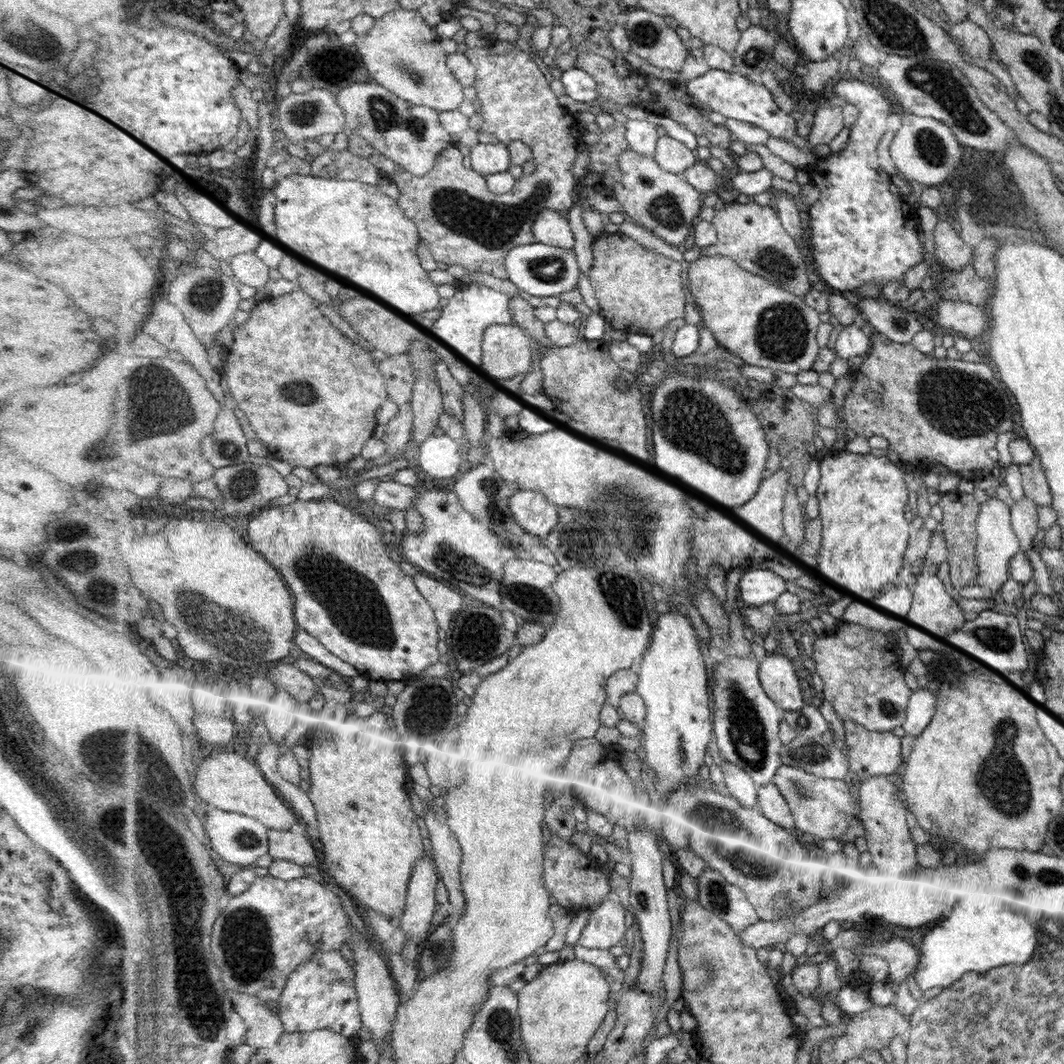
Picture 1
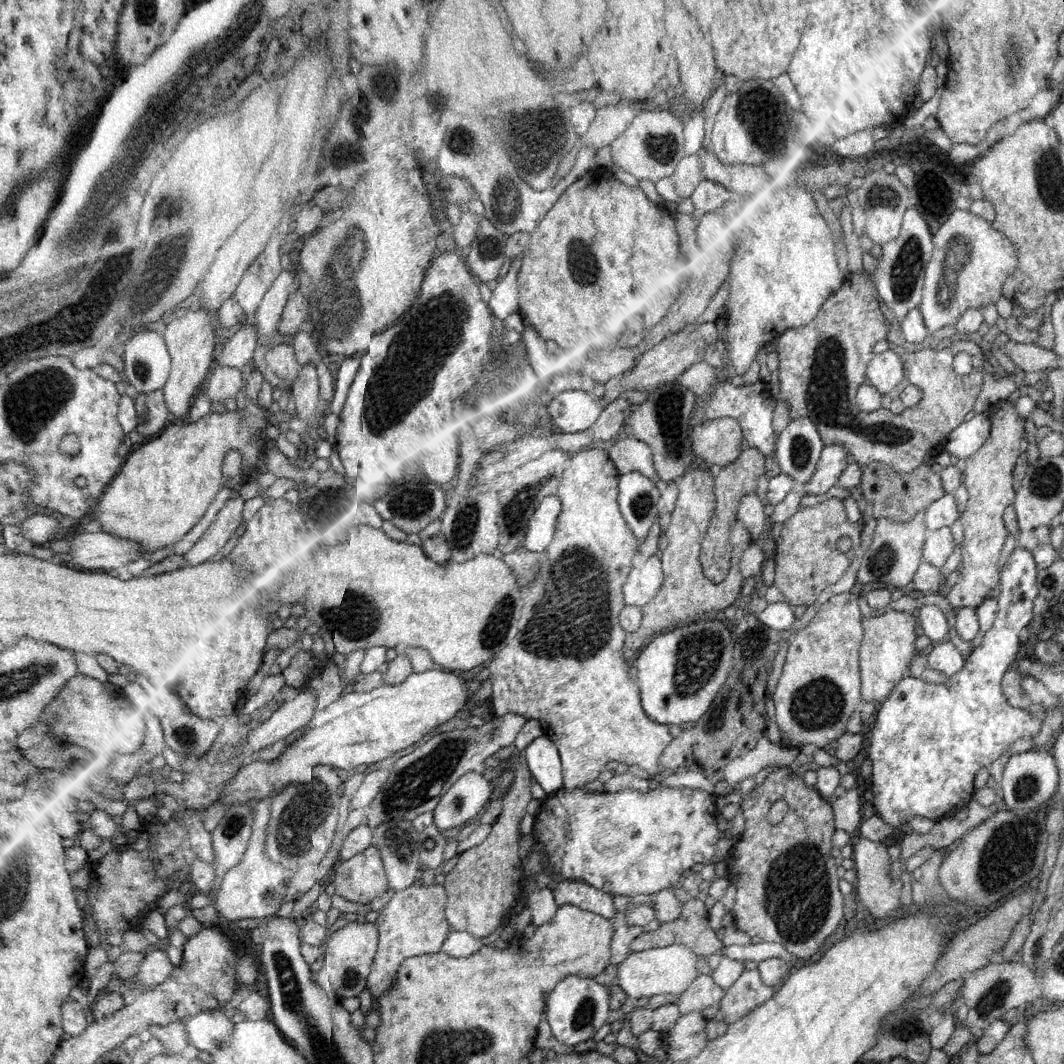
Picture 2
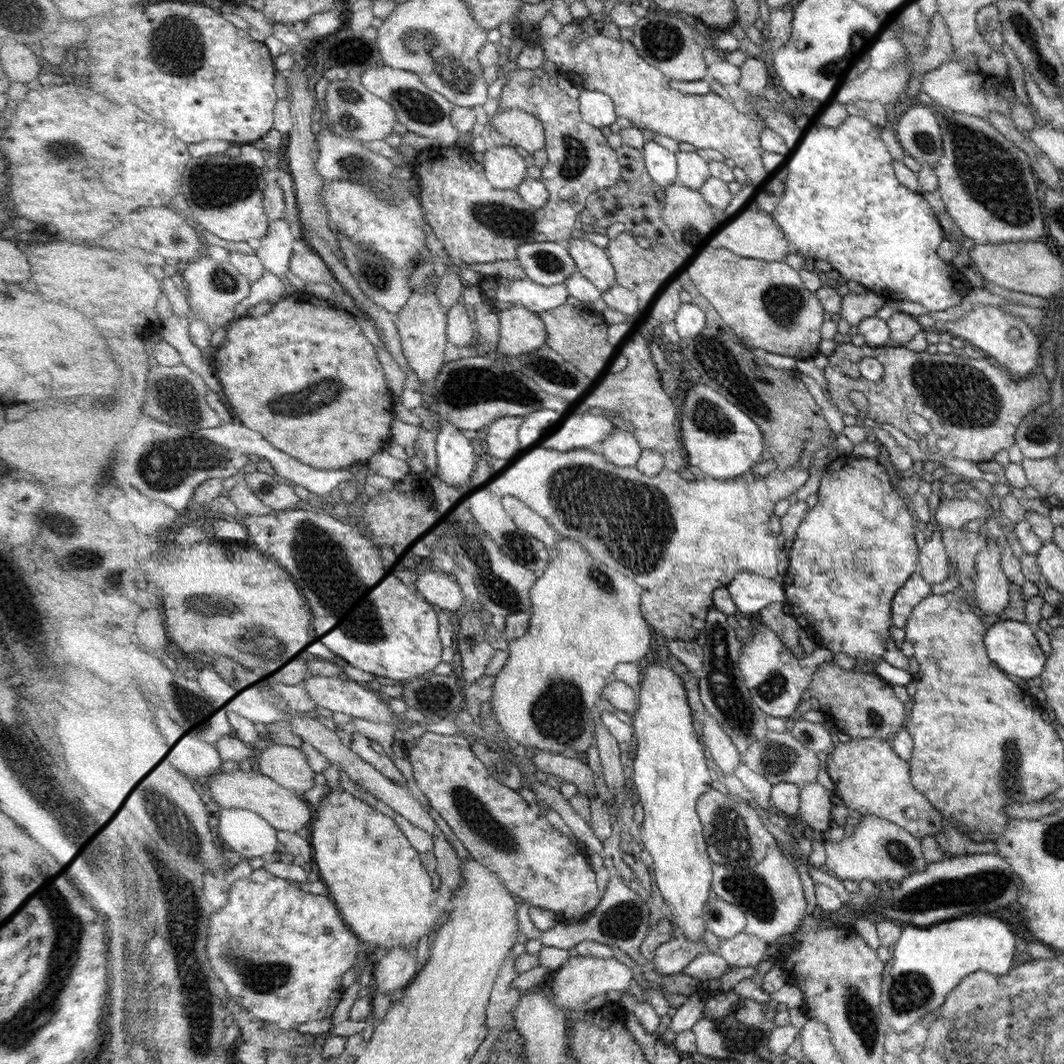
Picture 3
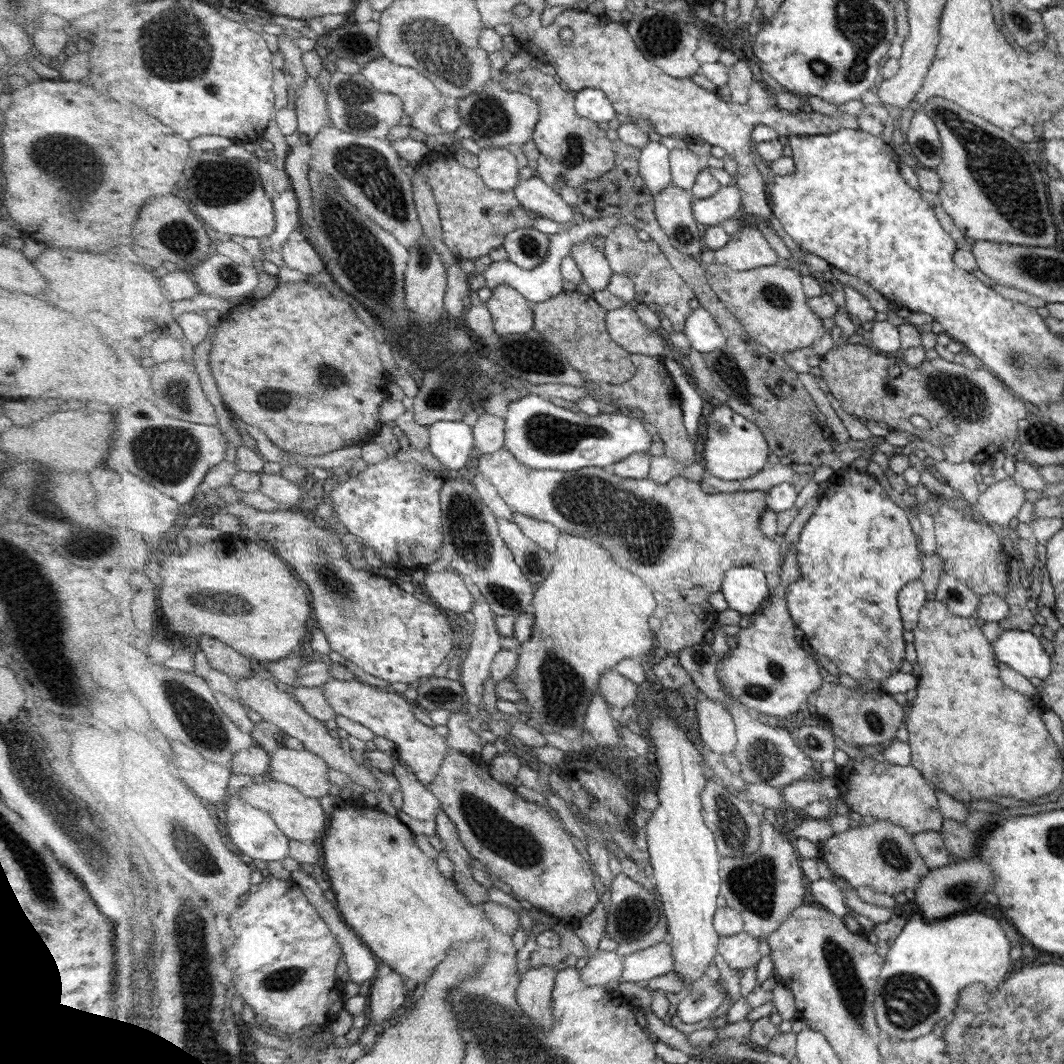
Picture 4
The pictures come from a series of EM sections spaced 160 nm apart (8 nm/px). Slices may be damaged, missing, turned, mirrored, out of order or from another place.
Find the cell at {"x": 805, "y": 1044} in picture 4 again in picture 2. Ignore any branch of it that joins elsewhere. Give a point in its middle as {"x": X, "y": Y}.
{"x": 156, "y": 968}

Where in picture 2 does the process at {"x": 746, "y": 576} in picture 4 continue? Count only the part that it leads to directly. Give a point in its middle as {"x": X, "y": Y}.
{"x": 541, "y": 759}

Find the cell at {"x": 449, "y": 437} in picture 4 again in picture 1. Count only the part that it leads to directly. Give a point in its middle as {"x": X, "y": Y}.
{"x": 440, "y": 457}

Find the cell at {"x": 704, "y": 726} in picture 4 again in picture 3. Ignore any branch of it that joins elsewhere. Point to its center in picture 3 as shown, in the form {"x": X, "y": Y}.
{"x": 719, "y": 745}

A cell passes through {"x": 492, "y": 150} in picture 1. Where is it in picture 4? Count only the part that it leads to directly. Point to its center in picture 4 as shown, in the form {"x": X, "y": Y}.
{"x": 500, "y": 169}

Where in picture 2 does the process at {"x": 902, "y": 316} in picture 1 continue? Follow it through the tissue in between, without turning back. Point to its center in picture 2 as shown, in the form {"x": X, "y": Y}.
{"x": 846, "y": 818}

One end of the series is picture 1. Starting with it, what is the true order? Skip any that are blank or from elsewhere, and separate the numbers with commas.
1, 2, 3, 4

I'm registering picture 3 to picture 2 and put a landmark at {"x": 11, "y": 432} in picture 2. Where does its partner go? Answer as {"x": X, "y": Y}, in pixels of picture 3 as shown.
{"x": 261, "y": 985}

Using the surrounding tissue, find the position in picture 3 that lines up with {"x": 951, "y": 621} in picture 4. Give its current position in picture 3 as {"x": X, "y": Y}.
{"x": 949, "y": 619}

